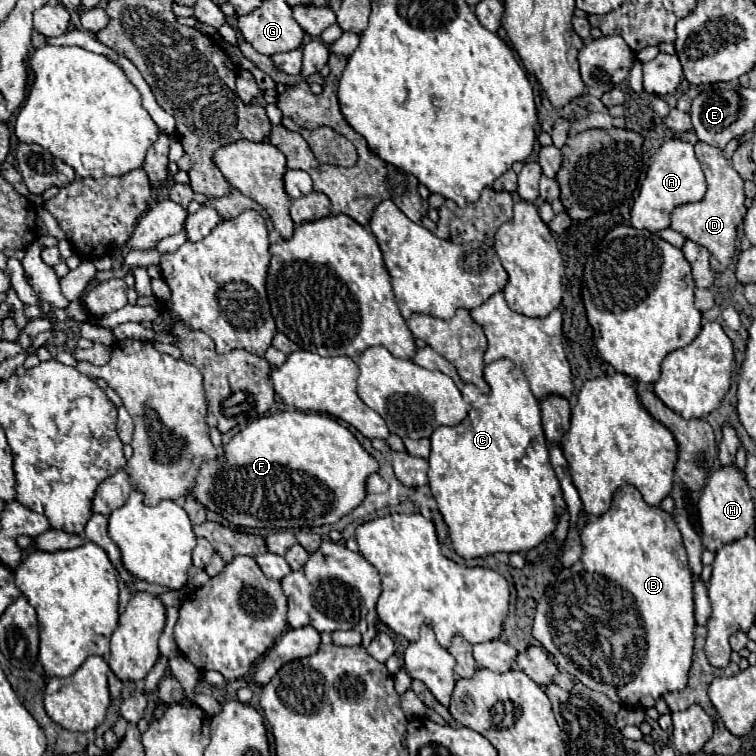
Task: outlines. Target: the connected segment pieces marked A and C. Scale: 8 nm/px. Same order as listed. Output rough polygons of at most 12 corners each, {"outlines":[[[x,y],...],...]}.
{"outlines":[[[693,145],[651,157],[631,225],[667,229],[671,211],[707,191]],[[509,359],[431,435],[429,487],[463,559],[531,551],[563,495]]]}

